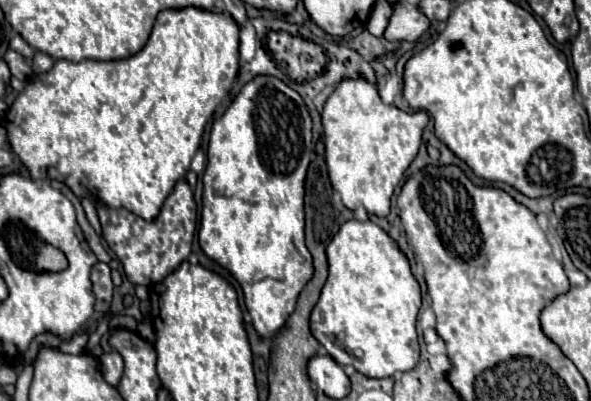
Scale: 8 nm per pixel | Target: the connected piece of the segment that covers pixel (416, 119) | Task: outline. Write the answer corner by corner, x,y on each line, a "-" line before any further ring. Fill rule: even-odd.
363,78
341,82
325,102
321,124
325,130
323,140
329,180
339,192
345,208
355,212
363,206
375,216
389,214
391,196
419,152
427,122
427,112
407,114
397,106
385,106
375,84
369,84

